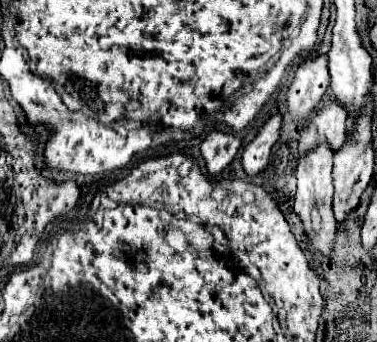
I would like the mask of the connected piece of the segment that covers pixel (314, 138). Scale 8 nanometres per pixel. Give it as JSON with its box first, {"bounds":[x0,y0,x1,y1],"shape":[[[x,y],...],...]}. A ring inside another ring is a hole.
{"bounds":[299,98,347,154],"shape":[[[331,98],[327,106],[315,114],[307,128],[301,132],[299,140],[299,154],[307,154],[313,146],[319,146],[321,142],[329,142],[329,148],[337,152],[341,144],[345,144],[347,138],[347,112]]]}

